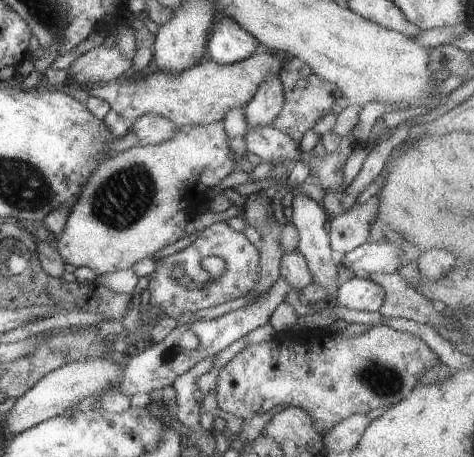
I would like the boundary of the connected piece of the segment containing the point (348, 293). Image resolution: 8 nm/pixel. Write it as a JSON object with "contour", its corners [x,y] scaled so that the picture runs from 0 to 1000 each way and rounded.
{"contour":[[[747,604],[734,617],[719,617],[707,639],[700,665],[738,678],[793,683],[812,659],[812,635],[776,606]]]}

